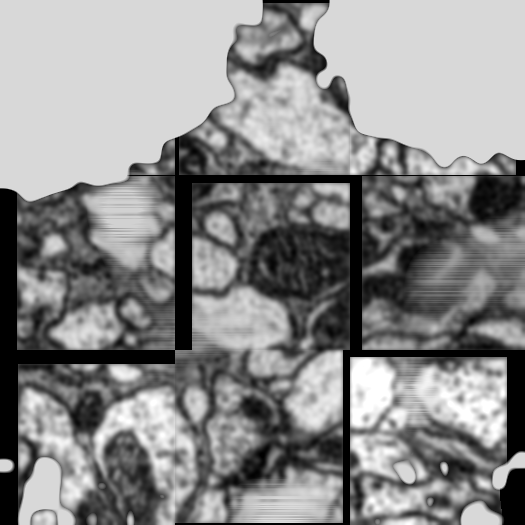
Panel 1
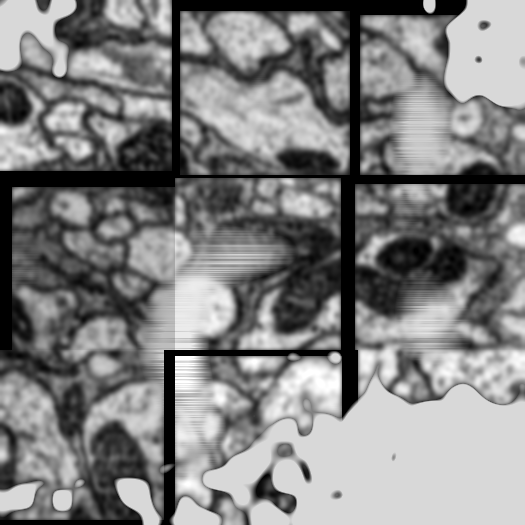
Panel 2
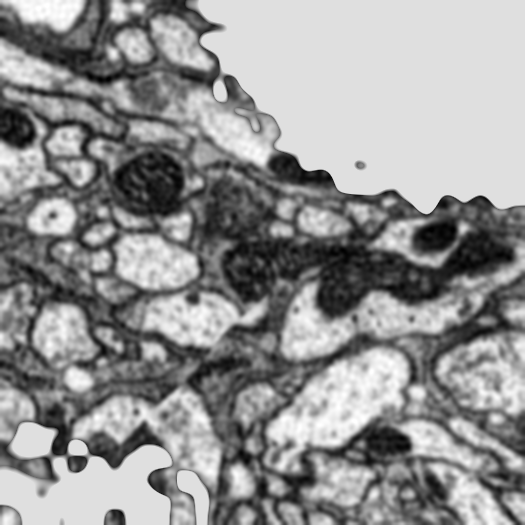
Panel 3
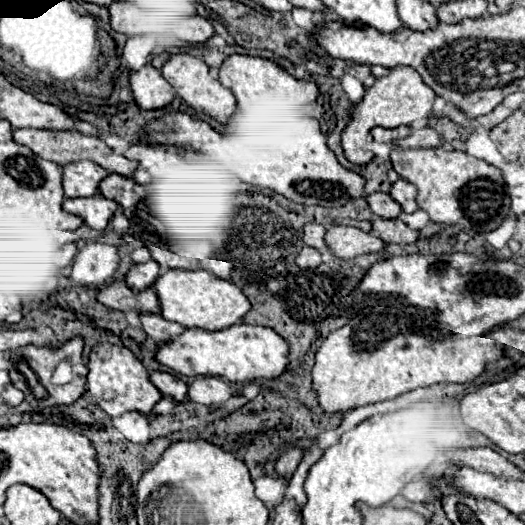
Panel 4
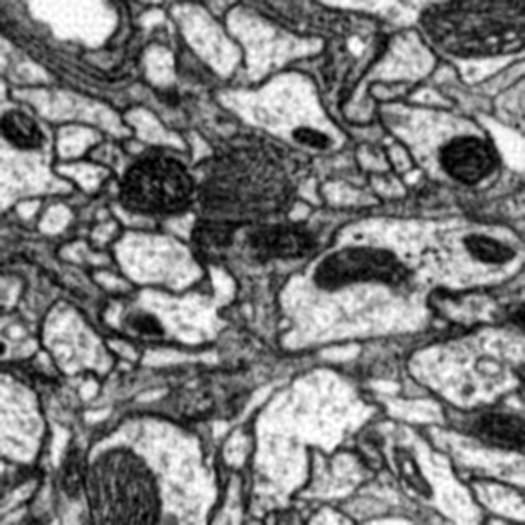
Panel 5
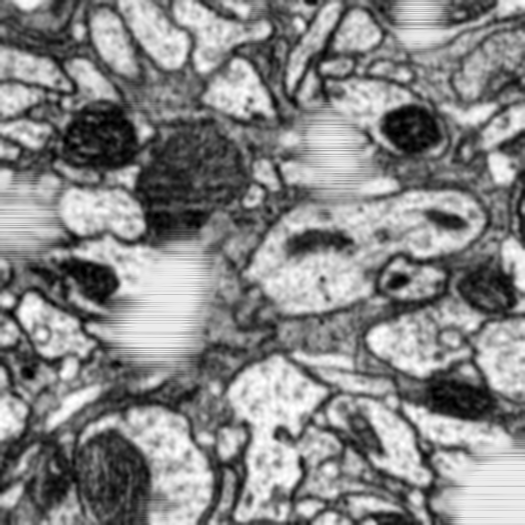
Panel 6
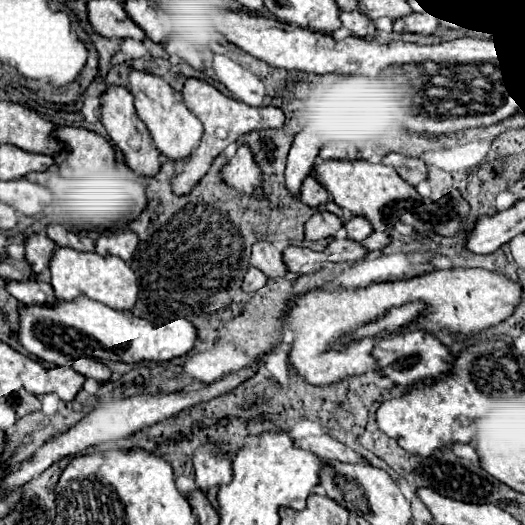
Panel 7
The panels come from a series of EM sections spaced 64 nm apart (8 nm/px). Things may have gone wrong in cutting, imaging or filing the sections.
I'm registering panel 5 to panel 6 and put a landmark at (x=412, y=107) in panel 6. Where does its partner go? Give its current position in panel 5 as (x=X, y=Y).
(x=464, y=135)

